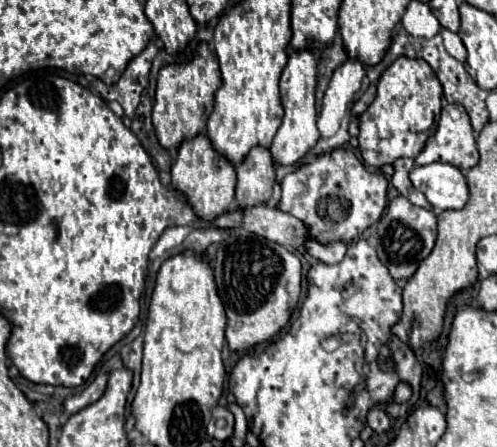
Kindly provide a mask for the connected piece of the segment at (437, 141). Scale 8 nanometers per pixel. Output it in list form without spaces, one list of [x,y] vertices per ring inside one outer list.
[[[446,105],[442,109],[436,133],[430,135],[416,155],[416,165],[428,165],[434,161],[448,163],[460,171],[468,171],[478,163],[478,147],[474,131],[462,105]]]

